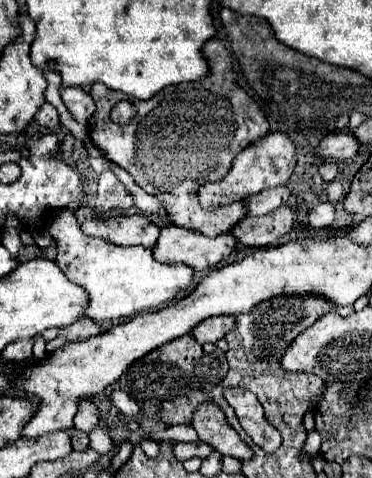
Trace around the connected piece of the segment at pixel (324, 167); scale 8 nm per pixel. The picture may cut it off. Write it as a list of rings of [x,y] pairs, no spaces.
[[[323,161],[323,163],[319,163],[319,175],[323,177],[325,183],[331,183],[337,177],[337,173],[339,173],[339,167],[337,167],[335,161]]]

